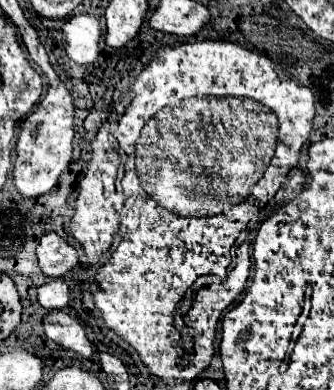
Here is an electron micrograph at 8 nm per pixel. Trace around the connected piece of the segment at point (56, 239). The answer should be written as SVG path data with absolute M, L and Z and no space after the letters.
M46 233L40 237L40 245L36 247L38 263L44 275L48 277L64 277L72 269L80 265L78 251L60 235Z

